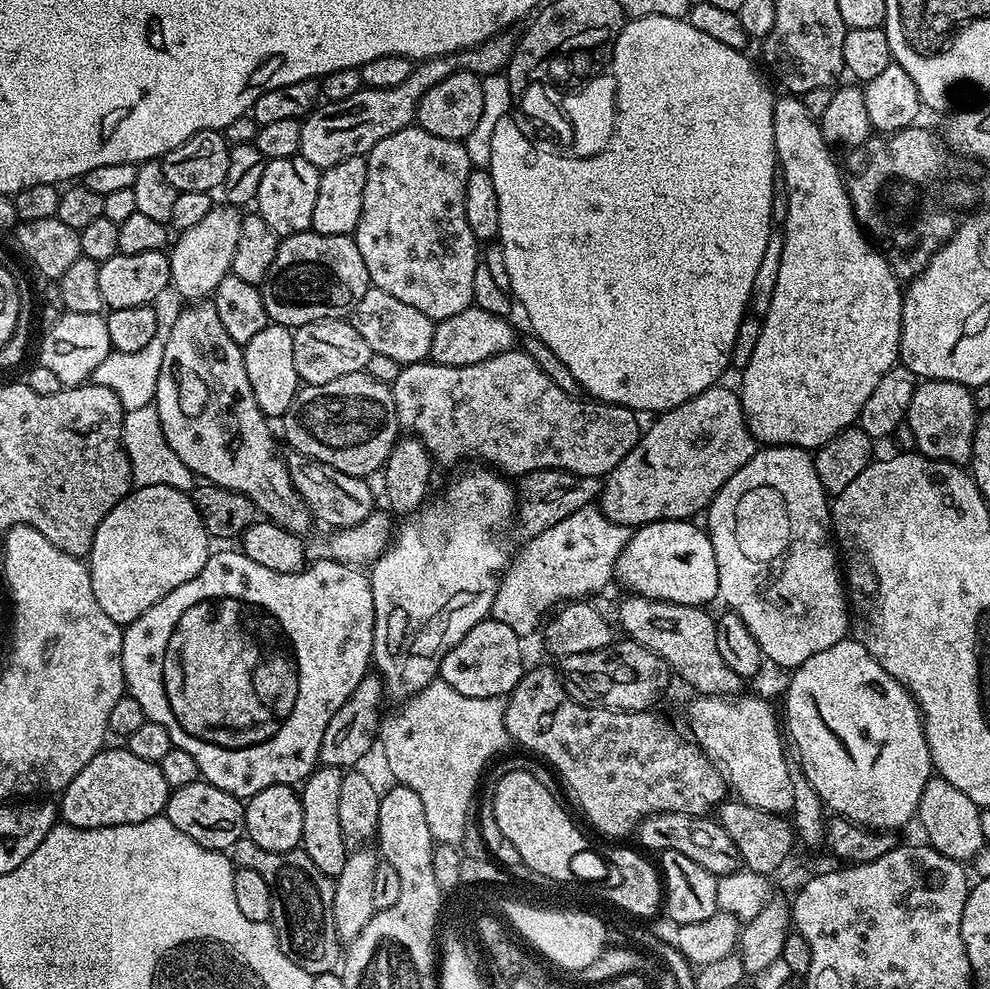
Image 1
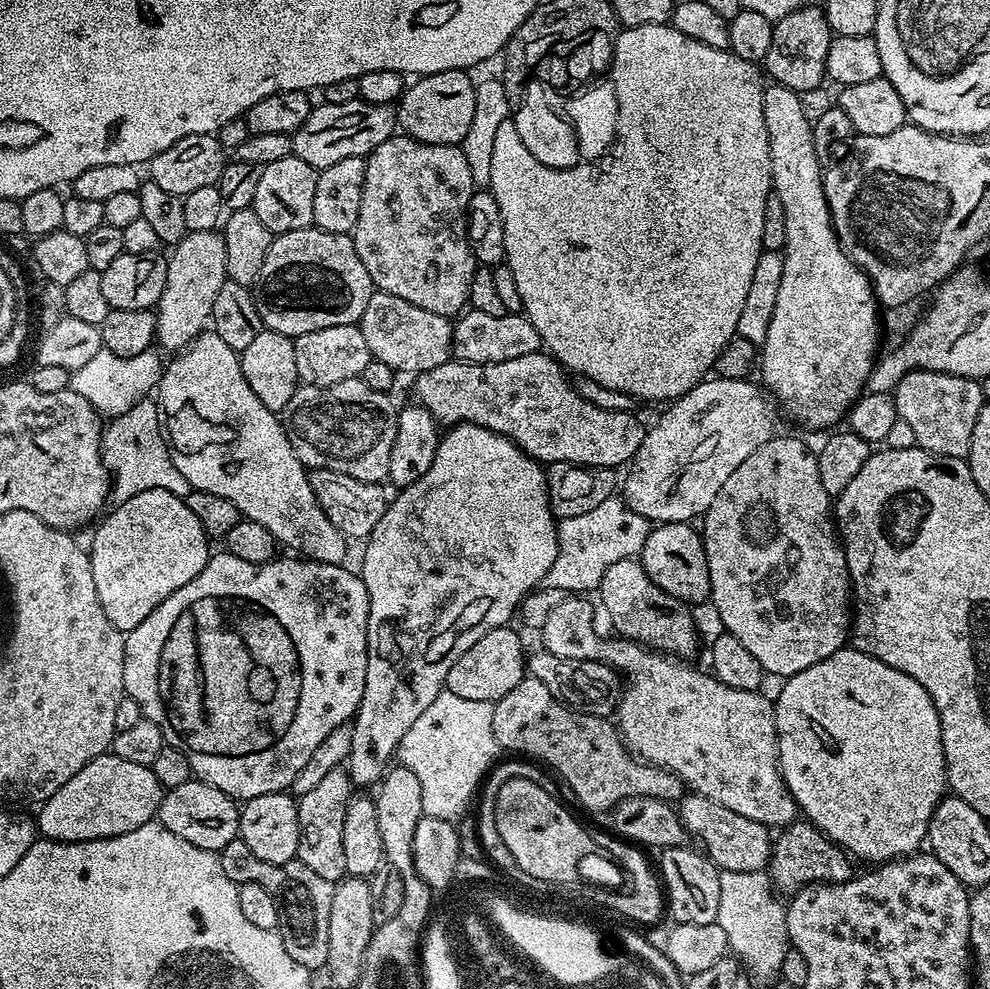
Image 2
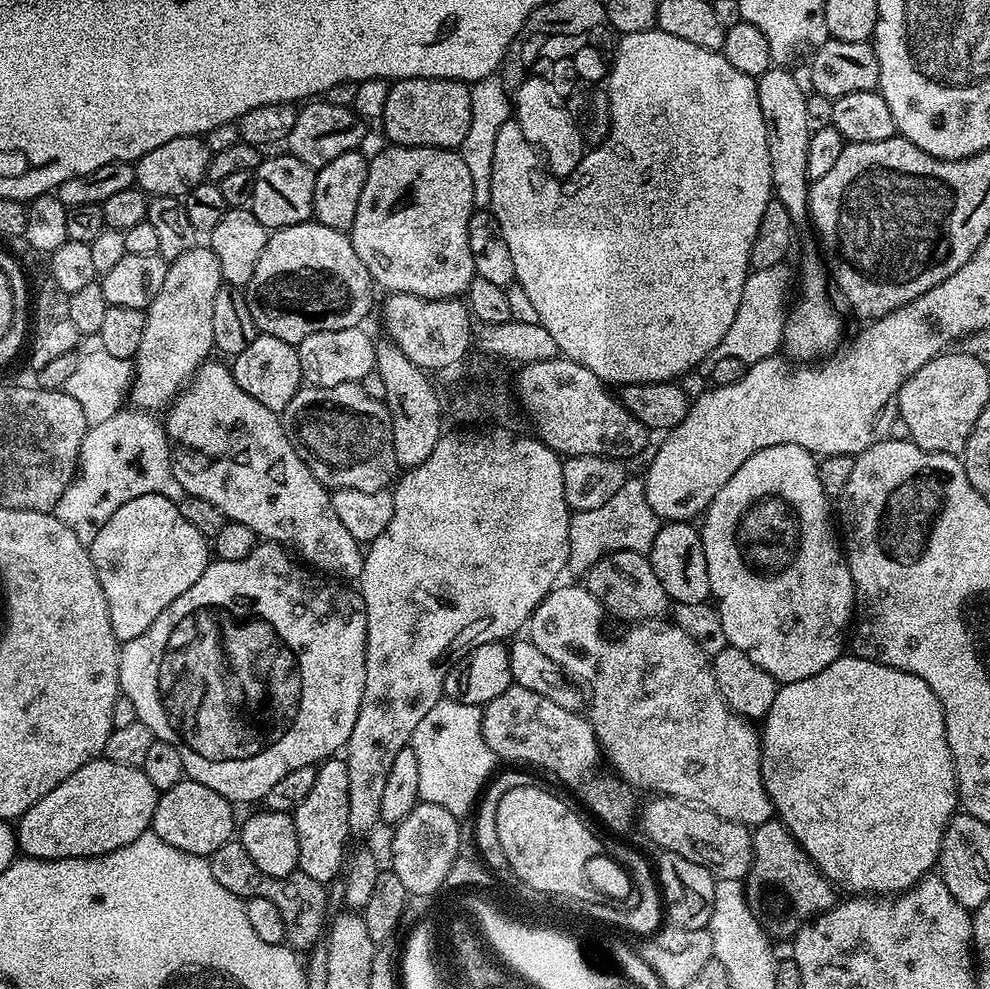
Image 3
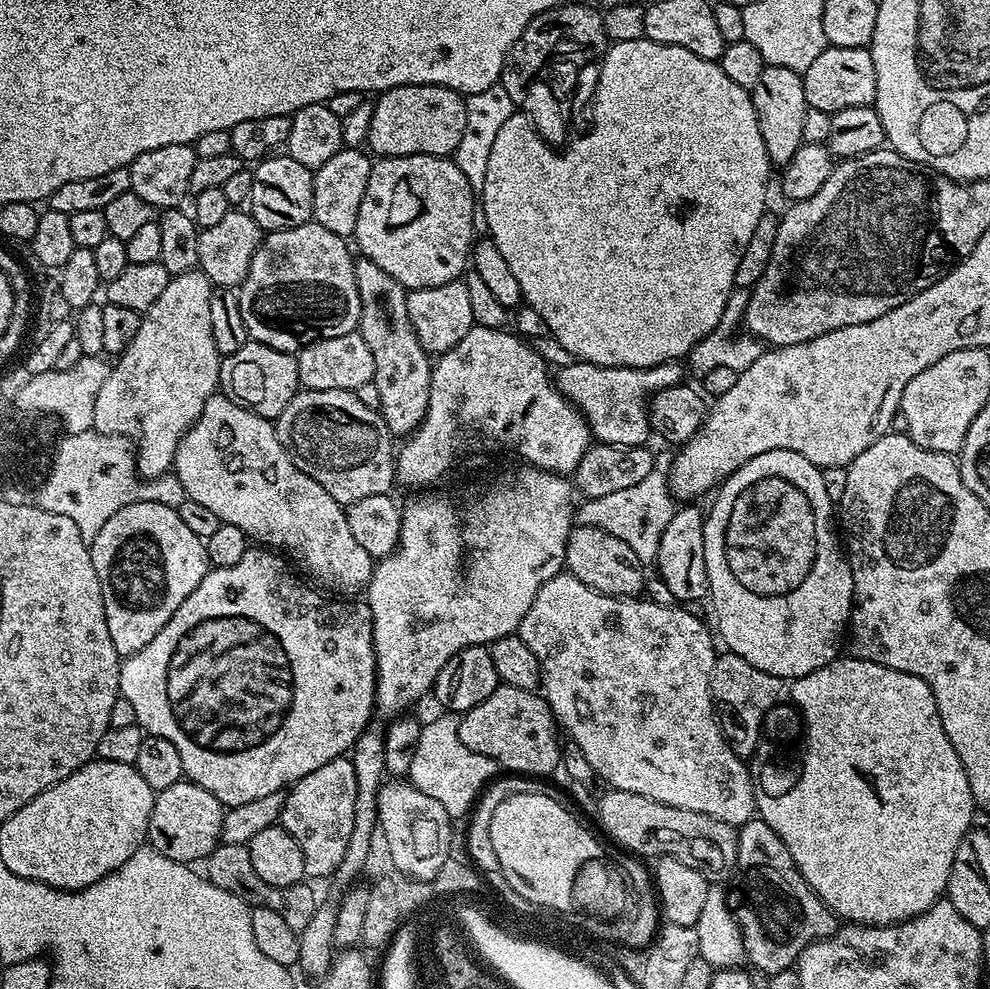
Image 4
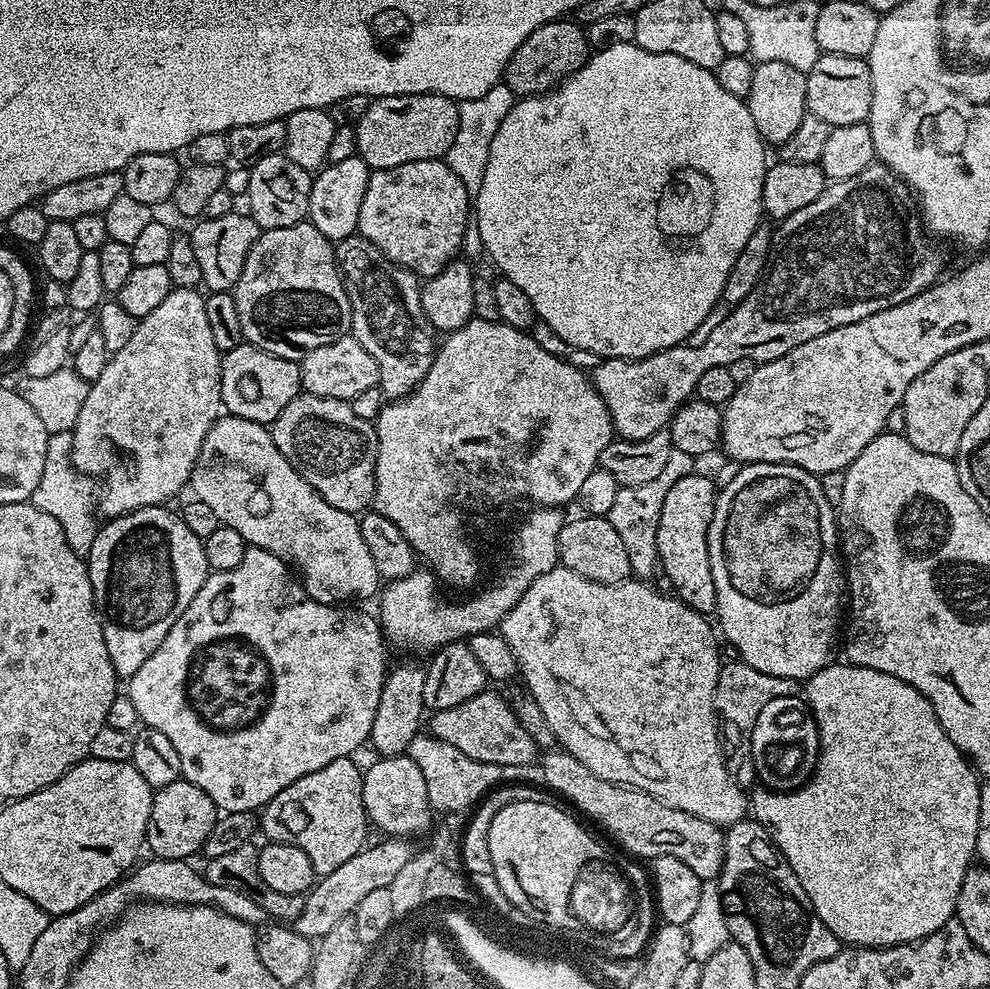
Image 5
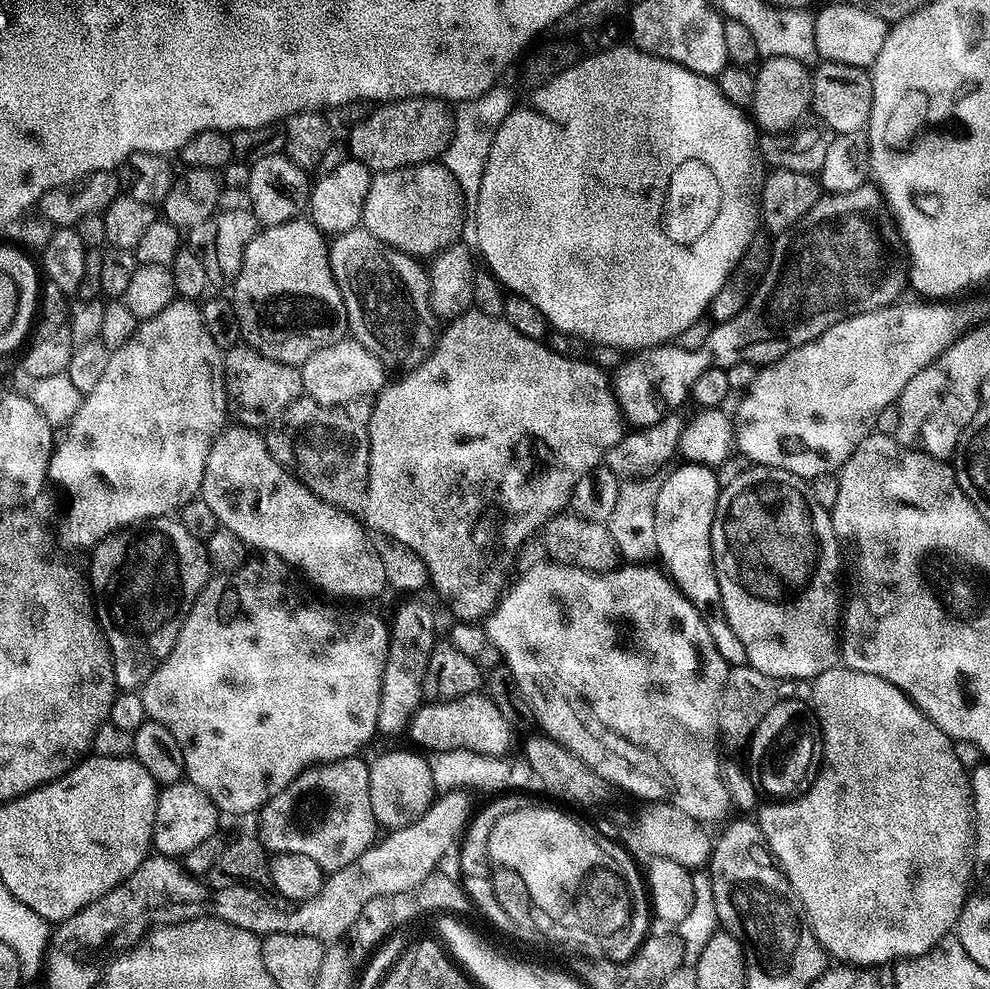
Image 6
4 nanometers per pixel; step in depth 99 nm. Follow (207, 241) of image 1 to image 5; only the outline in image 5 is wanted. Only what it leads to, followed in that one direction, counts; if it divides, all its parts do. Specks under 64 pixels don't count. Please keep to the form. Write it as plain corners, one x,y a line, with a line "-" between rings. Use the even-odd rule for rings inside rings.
173,287
172,292
166,294
165,300
155,310
150,310
150,314
139,317
130,342
126,342
126,346
122,346
122,350
109,355
106,370
102,370
102,374
98,374
98,378
91,381
86,394
86,402
82,402
82,414
78,414
78,422
72,427
70,433
72,438
71,466
93,478
104,476
104,486
102,482
102,495
98,500
98,508
100,512
105,512
105,517
124,516
128,512
133,512
139,508
164,506
168,499
179,497
181,495
180,491
183,488
185,491
189,487
196,459
202,450
202,442
206,438
210,426
214,426
214,422
219,420
222,415
222,405
220,403
221,359
222,354
218,350
218,346
214,346
210,321
206,319
204,296
197,289
177,287

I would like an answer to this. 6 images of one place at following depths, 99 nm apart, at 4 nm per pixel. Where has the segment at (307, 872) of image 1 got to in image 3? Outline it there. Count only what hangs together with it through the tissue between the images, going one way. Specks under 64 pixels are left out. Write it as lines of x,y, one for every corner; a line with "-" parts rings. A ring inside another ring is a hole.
236,838
218,846
218,850
214,850
214,854
207,857
206,867
217,880
221,892
229,892
237,898
270,898
270,902
274,902
274,906
278,906
278,911
282,913
282,922
286,926
284,939
287,947
293,950
311,950
321,943
326,921
330,916
328,888
325,885
314,882
314,878
302,874
299,870
291,872
286,878
270,878
262,874
262,870
254,866
250,854
246,854
246,846
242,846

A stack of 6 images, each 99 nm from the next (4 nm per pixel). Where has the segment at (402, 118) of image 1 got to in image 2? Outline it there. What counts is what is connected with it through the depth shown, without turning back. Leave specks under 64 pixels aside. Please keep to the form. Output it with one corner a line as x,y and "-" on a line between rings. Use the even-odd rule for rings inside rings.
359,99
354,102
346,102
342,106
333,104
317,103
312,112
298,126
298,130
293,132
292,137
292,155
302,158
311,168
321,169
326,166
334,166
334,162
342,162
342,158
351,156
369,156
374,149
382,146
382,142
389,140
397,131
396,109
390,104
371,104
365,100

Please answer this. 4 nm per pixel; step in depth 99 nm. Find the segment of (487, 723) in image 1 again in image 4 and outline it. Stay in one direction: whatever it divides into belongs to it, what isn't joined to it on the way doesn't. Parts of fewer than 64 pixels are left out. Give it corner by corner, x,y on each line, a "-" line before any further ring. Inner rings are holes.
443,715
421,727
418,750
414,750
414,762
410,762
407,779
422,790
422,794
434,798
448,816
464,818
471,813
489,781
497,775
498,765
486,754
474,754
474,750
458,738
460,721
455,715

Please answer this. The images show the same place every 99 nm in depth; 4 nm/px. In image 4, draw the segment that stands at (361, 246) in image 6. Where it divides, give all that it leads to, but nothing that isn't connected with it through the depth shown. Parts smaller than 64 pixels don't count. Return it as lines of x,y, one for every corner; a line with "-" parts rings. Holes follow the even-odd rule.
363,258
356,260
356,281
360,295
358,331
366,346
370,346
370,354
374,354
376,369
372,382
377,384
381,395
379,413
393,437
407,438
426,418
434,364
422,342
418,342
418,334
414,334
410,310
406,310
408,292
405,288
394,282
394,278
386,274
386,270

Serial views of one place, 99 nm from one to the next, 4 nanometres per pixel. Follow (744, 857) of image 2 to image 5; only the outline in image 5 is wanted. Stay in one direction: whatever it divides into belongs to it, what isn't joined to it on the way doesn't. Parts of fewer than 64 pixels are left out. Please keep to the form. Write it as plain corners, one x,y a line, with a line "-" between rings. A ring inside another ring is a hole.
555,751
548,752
545,756
543,753
538,760
545,782
558,795
565,796
570,803
576,804
575,811
581,817
589,816
598,827
605,828
625,848
625,853
633,852
628,854
633,857
648,856
647,858
673,856
678,858
678,862
686,862
686,866
690,866
690,870
694,870
702,882
719,877
724,865
724,832
721,825
711,824
706,822
706,818
698,818
694,814
672,808
636,788
606,782
606,778
598,778
594,770
582,766
582,762
578,762
578,758
569,752

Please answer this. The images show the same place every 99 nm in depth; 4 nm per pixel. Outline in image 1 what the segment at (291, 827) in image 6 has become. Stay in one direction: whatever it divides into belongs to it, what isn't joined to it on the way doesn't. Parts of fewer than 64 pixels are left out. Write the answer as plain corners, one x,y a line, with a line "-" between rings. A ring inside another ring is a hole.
317,767
303,781
299,789
302,802
302,850
322,870
322,874
337,877
342,874
342,866
346,866
346,858
350,849
342,838
342,825
338,822
338,798
342,794
342,778
344,772
339,768

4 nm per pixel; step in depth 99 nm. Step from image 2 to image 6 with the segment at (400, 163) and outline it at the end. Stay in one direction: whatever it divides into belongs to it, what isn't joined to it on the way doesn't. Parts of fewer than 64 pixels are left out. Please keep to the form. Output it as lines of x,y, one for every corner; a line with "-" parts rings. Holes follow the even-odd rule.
440,162
415,164
409,168
373,175
370,194
366,194
366,206
362,210
362,227
370,234
374,234
374,238
382,238
386,243
414,257
431,258
443,248
449,248
461,239
466,227
464,215
466,215
464,199
450,170
446,170

